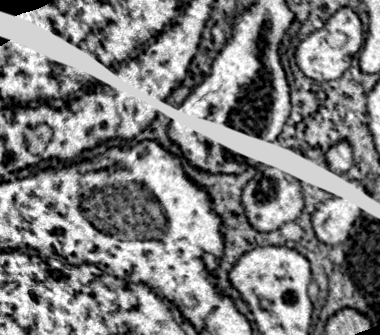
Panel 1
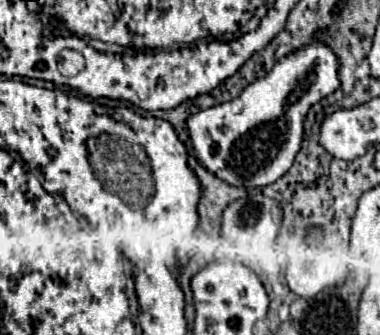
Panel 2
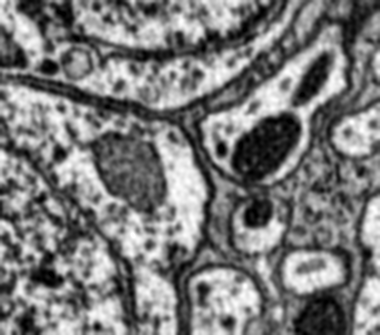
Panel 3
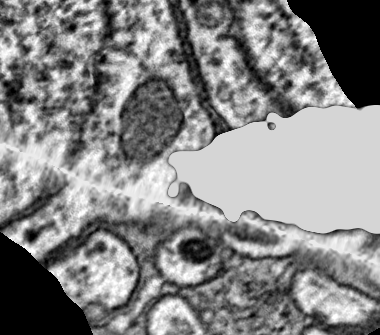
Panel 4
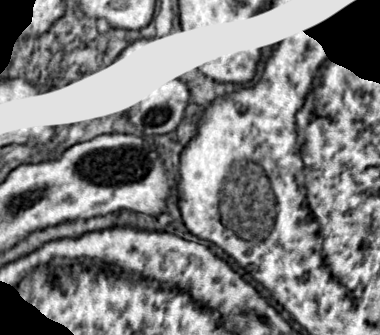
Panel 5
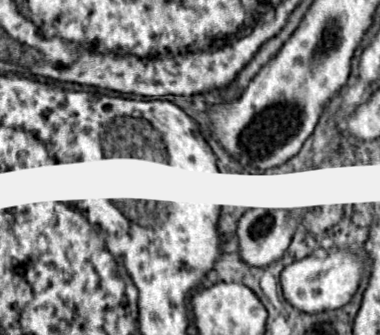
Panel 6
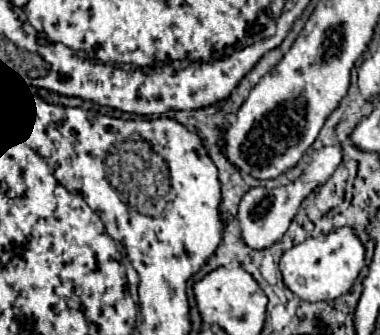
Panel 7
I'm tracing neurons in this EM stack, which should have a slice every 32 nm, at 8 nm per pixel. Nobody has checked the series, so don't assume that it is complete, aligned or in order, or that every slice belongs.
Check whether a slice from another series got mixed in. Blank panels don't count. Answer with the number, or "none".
none

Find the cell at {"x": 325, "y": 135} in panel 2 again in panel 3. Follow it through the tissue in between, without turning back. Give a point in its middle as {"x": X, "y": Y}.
{"x": 356, "y": 136}

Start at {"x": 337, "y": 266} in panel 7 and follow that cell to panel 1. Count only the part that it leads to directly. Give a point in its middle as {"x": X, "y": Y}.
{"x": 333, "y": 219}

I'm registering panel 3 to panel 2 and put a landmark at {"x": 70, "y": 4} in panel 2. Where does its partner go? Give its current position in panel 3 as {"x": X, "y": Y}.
{"x": 77, "y": 5}

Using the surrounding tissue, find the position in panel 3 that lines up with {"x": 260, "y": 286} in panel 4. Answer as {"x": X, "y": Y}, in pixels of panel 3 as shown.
{"x": 324, "y": 177}

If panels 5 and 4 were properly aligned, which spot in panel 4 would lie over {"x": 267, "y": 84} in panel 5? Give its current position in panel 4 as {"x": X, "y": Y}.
{"x": 86, "y": 220}

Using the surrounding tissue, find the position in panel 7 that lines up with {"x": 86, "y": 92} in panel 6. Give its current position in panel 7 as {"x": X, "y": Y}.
{"x": 87, "y": 108}

